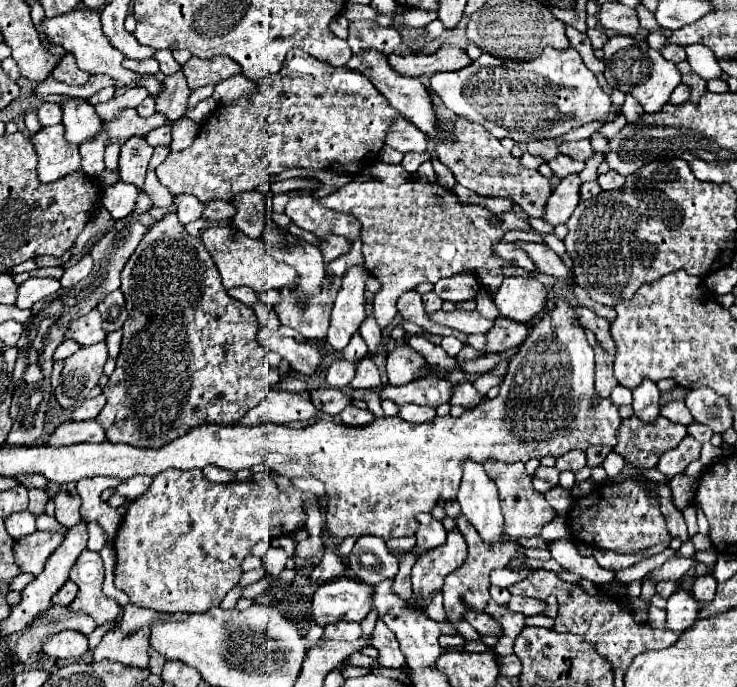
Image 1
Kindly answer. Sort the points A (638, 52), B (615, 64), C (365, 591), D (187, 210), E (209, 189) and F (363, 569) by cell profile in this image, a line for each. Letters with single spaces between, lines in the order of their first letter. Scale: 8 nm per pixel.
A B
C
D
E
F

